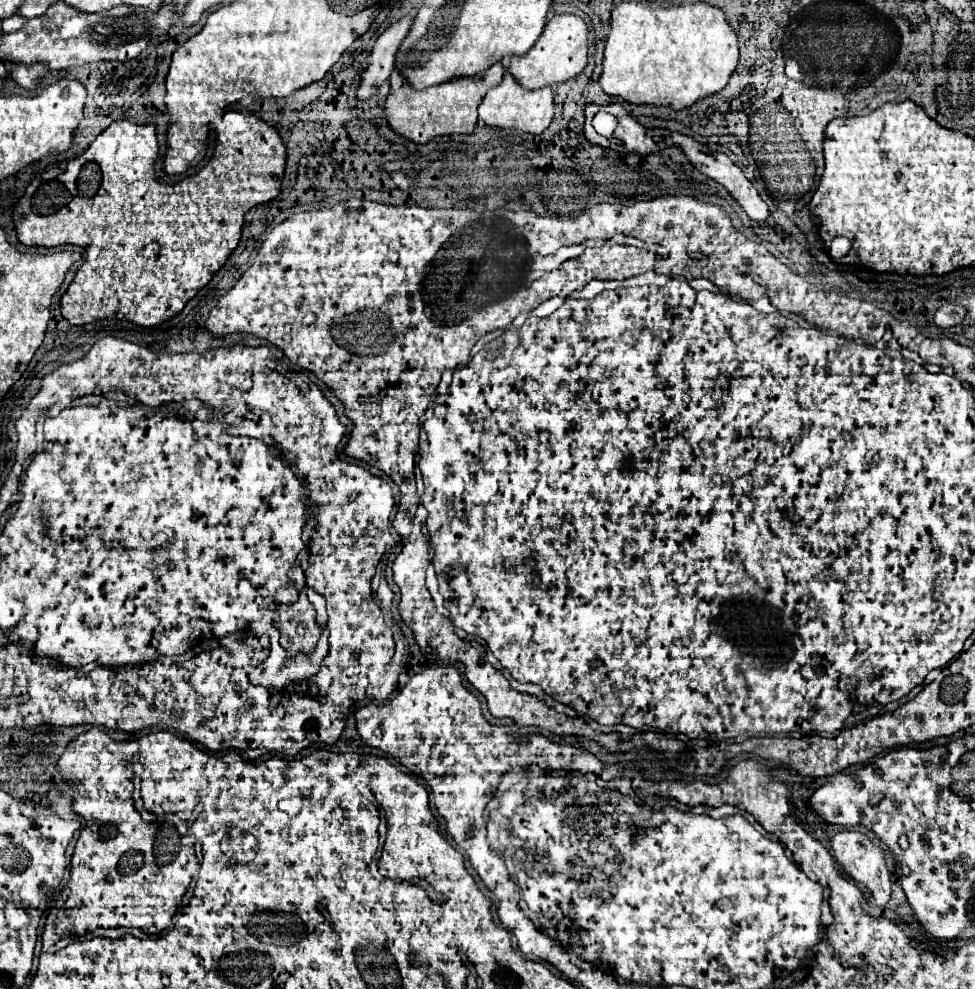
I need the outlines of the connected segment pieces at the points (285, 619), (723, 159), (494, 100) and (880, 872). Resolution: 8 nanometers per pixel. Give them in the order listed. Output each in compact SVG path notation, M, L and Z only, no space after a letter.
M300 594L291 606L280 605L279 618L282 620L282 646L289 657L299 652L314 651L322 630L316 621L316 612L305 594Z
M703 151L703 173L721 183L739 201L739 205L753 221L767 221L769 217L767 203L759 197L751 181L745 179L743 171L725 153L719 153L719 157L715 159L713 155L709 157Z
M505 71L503 81L487 91L479 105L479 119L491 127L513 127L533 135L541 135L553 119L553 91L551 87L541 87L539 91L527 91L515 83L515 77Z
M845 829L845 831L839 831L833 841L833 853L835 853L835 859L837 863L859 883L863 883L869 891L871 891L871 905L873 907L883 907L889 897L891 897L891 871L887 869L887 863L885 863L885 851L881 847L877 847L863 831L851 831L851 829Z

